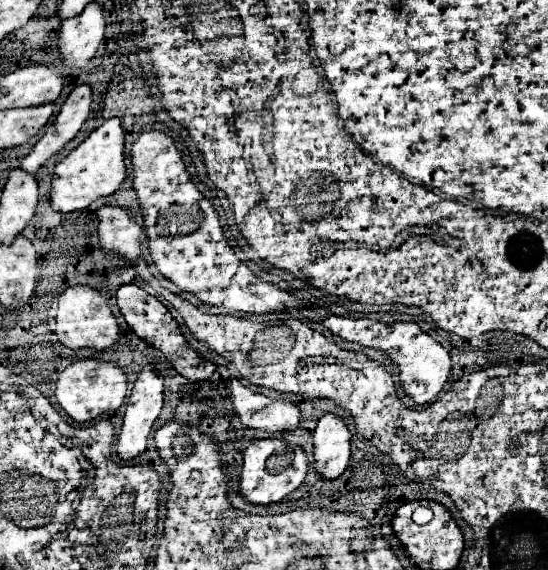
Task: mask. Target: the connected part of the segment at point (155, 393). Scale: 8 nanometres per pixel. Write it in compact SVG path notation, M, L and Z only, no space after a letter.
M146 365L140 371L139 377L134 383L134 389L128 397L126 403L126 413L124 413L124 423L122 423L122 431L118 435L118 455L124 461L130 461L134 457L138 457L142 451L146 451L148 445L148 435L152 431L154 421L160 415L160 409L164 405L164 377L160 377L150 365Z

